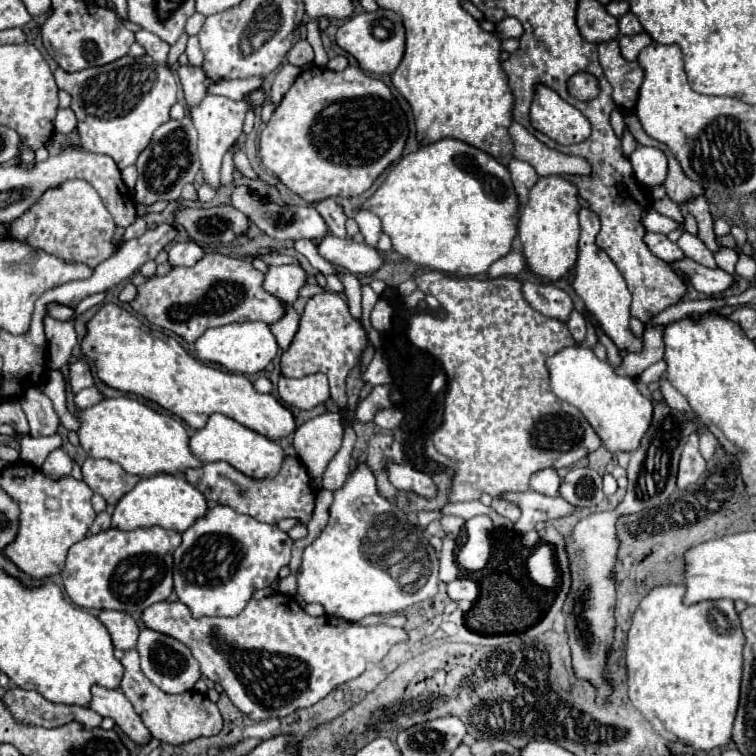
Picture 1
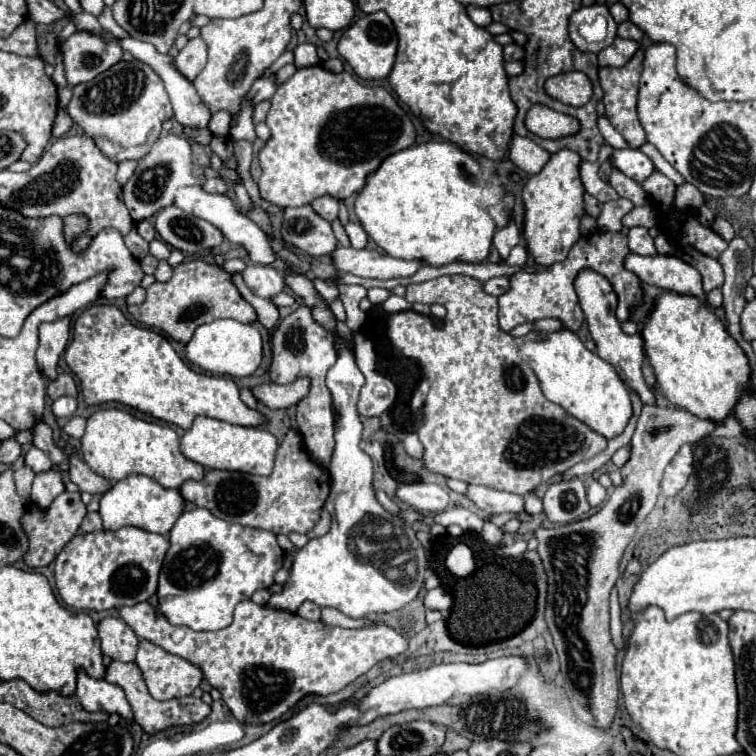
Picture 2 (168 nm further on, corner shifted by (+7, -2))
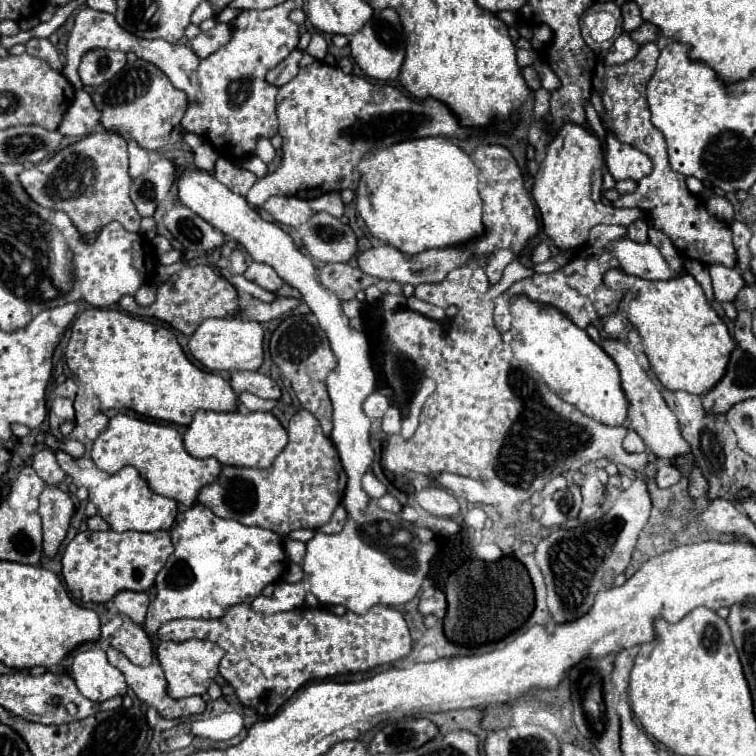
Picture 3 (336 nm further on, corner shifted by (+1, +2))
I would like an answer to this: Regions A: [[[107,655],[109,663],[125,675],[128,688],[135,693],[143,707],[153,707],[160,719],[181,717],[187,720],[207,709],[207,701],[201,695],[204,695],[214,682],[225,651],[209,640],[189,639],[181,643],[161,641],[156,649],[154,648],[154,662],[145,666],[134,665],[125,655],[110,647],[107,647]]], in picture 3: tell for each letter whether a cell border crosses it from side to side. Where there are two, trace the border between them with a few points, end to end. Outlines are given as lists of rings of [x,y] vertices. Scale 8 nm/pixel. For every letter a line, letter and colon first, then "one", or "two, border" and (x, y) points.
A: two, border (155, 659), (163, 671), (165, 691), (171, 697), (180, 698), (193, 694), (200, 695)

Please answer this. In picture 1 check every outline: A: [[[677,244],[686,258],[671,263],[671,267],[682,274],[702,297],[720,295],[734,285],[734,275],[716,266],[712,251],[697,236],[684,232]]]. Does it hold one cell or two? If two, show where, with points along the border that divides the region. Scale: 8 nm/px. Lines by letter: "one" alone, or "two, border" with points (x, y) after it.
A: two, border (686, 257), (708, 267), (717, 266)

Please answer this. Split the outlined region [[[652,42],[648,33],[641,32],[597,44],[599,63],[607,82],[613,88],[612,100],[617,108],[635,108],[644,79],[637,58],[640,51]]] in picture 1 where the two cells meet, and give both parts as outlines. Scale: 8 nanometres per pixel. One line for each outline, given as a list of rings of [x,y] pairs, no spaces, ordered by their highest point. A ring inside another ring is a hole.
[[[645,32],[631,36],[619,36],[617,40],[619,41],[622,57],[631,62],[637,62],[640,51],[653,42],[650,35]]]
[[[617,39],[598,43],[597,48],[605,78],[613,88],[614,104],[620,109],[634,109],[644,79],[640,64],[622,57]]]

